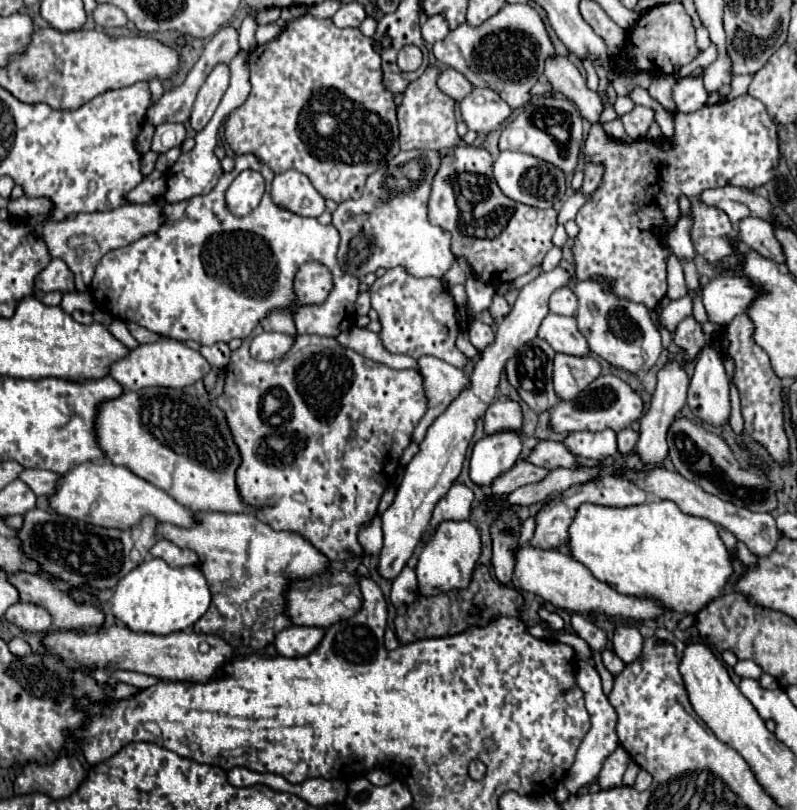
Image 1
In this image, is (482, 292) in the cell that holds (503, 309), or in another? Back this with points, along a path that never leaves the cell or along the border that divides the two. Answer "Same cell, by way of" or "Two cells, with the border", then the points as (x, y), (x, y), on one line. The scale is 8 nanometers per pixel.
Two cells, with the border (487, 313), (487, 310), (490, 308), (490, 305), (492, 304), (494, 295), (496, 294)

